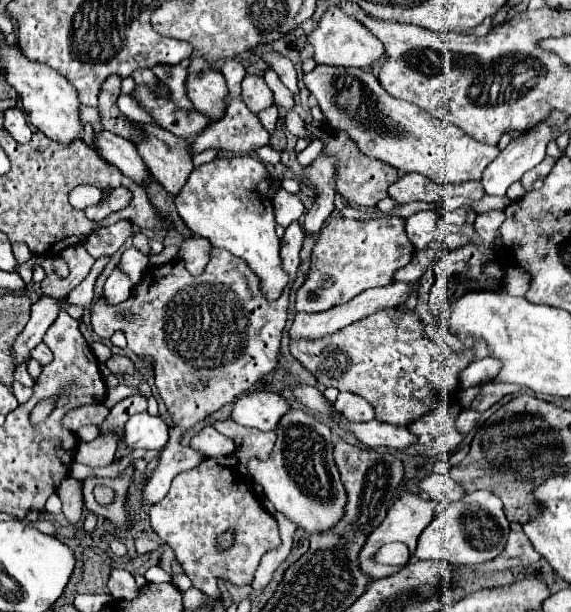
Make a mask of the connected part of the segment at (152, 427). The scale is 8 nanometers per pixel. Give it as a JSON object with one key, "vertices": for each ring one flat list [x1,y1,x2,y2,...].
{"vertices":[[139,413,131,417,125,423,125,435,123,435,123,445,129,451,137,449,163,449,167,443,167,421,161,417,151,417,149,413]]}

